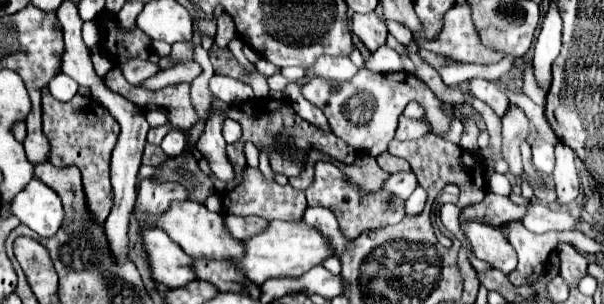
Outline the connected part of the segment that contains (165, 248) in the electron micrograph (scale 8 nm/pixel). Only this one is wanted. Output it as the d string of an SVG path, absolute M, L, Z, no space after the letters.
M159 228L141 230L139 250L151 272L151 278L157 280L157 284L175 288L195 280L195 274L189 268L191 258L163 230Z

